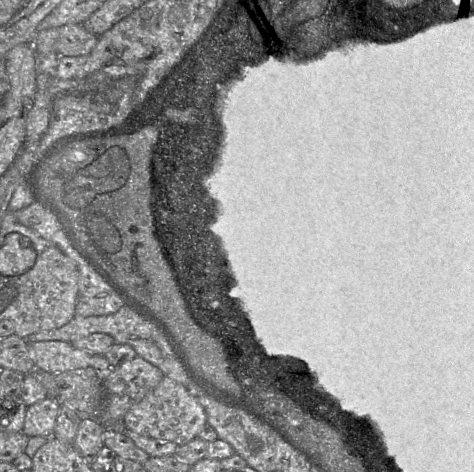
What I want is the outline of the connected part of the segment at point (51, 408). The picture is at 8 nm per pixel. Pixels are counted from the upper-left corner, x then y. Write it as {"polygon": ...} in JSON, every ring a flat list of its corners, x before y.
{"polygon":[[51,397,26,408,23,434,28,438,34,436,52,437,59,411,59,403]]}

